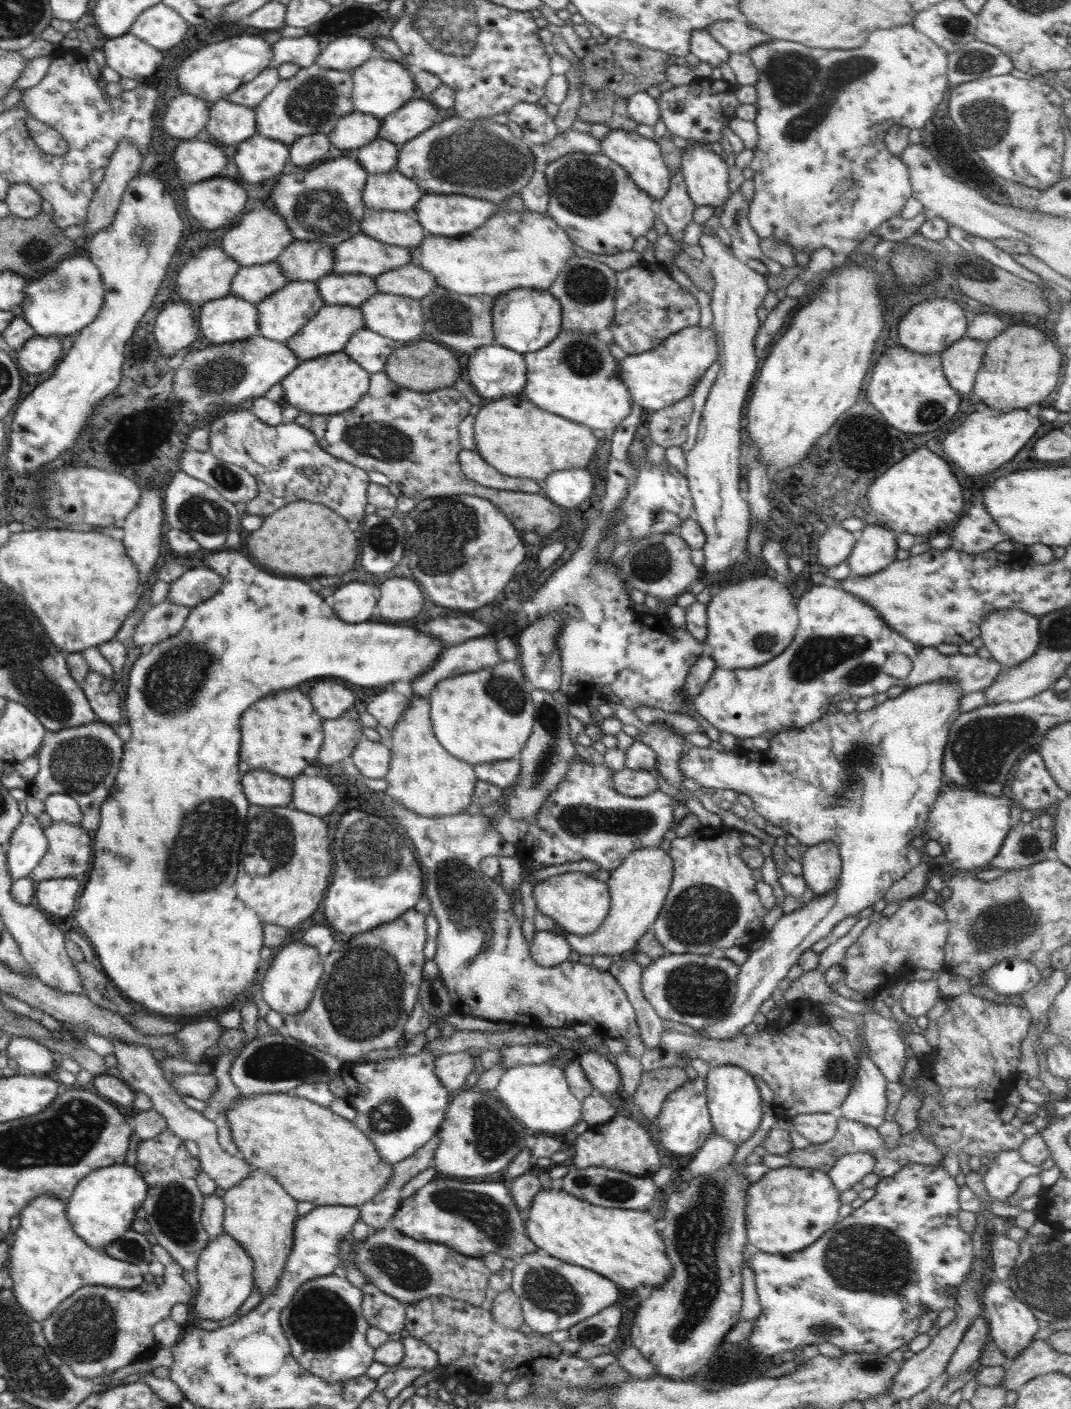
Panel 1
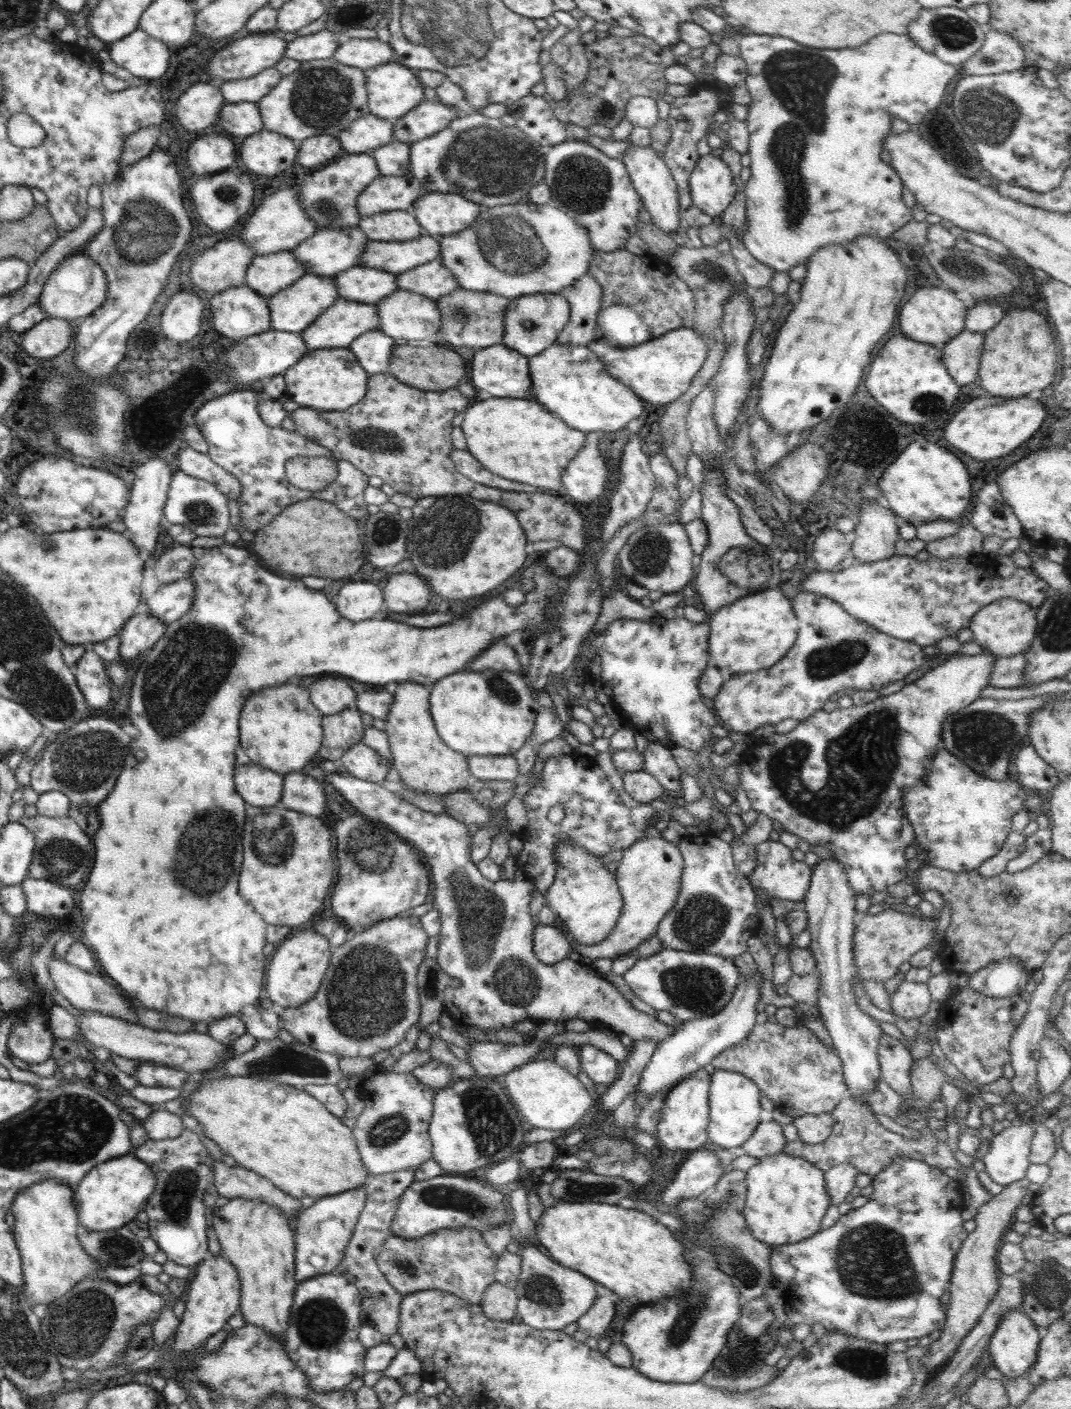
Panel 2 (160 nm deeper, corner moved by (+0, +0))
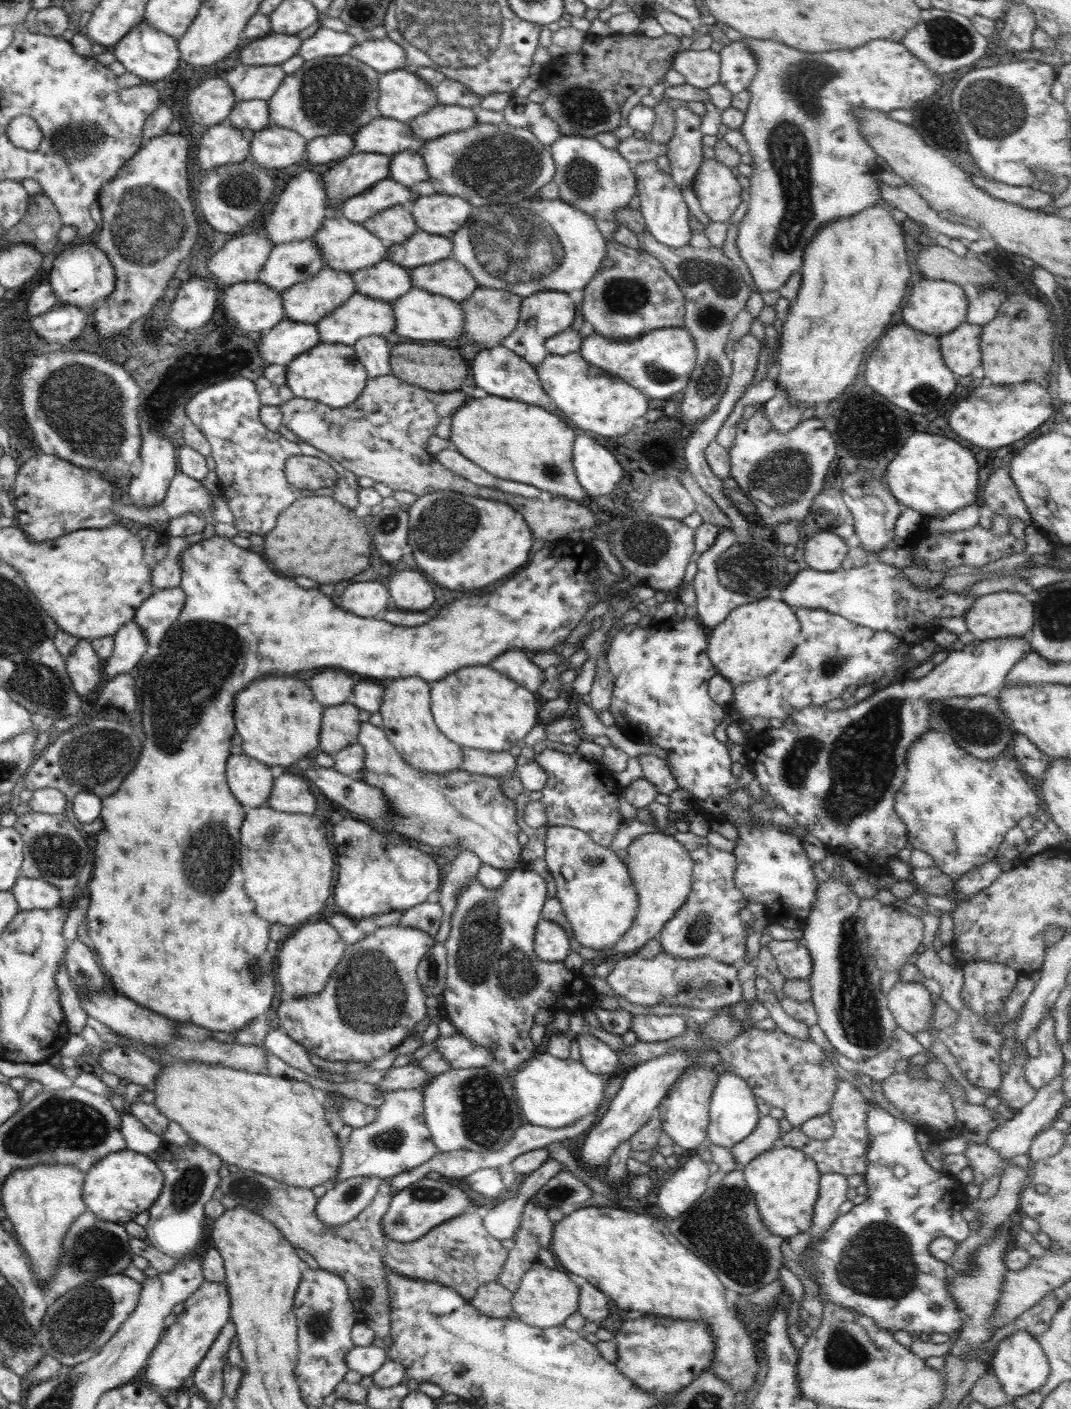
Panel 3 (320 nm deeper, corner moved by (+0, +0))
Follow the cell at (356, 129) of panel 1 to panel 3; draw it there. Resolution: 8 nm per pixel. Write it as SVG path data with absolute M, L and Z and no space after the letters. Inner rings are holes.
M379 116L363 126L354 136L356 152L392 156L403 150L416 150L423 145L407 123Z

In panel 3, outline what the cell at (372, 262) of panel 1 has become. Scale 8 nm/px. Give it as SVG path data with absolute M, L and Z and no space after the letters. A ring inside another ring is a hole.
M416 231L410 238L389 246L387 259L412 270L414 267L432 264L450 258L453 244L450 236Z

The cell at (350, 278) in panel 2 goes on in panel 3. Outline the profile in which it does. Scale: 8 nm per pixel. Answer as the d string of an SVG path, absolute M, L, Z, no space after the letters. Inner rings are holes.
M386 259L352 273L352 282L356 292L362 296L391 303L413 288L409 272L403 266Z

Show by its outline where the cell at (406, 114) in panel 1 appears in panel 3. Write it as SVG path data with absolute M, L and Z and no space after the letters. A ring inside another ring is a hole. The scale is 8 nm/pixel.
M438 103L407 124L422 142L426 142L450 132L468 130L476 123L476 115L471 108Z

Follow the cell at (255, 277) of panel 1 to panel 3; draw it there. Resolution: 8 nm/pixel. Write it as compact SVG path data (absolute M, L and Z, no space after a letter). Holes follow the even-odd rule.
M310 238L273 245L258 282L282 293L296 284L312 279L325 266L317 242Z

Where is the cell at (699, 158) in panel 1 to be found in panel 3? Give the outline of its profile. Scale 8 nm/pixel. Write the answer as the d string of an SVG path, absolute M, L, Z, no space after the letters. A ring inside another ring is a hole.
M704 159L693 178L695 192L704 214L710 221L728 224L741 203L737 173L716 159Z

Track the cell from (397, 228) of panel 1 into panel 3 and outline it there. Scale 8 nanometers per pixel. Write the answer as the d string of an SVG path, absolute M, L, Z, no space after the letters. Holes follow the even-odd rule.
M402 205L378 211L378 214L363 222L363 225L388 246L404 242L420 230L413 214Z

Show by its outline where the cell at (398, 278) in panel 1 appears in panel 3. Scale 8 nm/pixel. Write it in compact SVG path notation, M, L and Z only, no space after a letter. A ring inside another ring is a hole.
M452 257L414 267L409 273L414 288L450 298L458 303L468 299L479 288L474 276Z

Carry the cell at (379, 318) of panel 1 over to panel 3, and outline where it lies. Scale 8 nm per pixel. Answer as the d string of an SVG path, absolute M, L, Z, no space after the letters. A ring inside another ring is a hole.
M413 287L408 293L391 302L391 306L392 314L395 317L395 329L392 333L397 334L403 340L442 342L462 338L464 314L460 310L460 303L454 302L450 298Z

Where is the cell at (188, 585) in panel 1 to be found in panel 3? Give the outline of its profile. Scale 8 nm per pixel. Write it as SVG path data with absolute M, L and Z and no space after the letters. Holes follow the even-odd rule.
M176 587L174 589L154 590L138 608L134 622L145 634L145 639L152 646L159 645L165 634L172 628L185 605L185 592Z

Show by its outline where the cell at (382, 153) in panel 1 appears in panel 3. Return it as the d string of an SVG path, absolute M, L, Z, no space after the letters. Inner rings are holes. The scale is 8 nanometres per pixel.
M403 150L390 156L389 177L402 186L411 187L428 178L424 159L416 150Z

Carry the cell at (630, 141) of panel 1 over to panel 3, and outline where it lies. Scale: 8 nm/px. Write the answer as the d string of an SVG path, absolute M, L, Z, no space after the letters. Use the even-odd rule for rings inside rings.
M638 162L636 171L637 195L640 198L639 210L644 217L647 231L662 244L670 248L688 246L691 241L688 207L682 197L681 188L671 175L661 173L655 162Z

